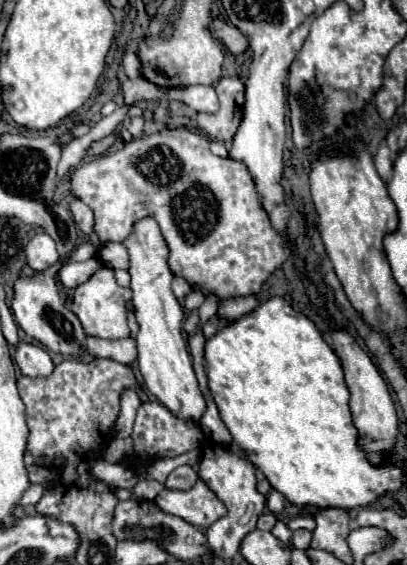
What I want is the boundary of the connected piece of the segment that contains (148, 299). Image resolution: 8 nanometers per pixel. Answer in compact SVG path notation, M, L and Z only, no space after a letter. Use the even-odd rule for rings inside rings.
M153 217L139 219L133 225L133 231L121 241L129 251L129 275L131 275L131 291L133 291L133 307L139 323L139 333L135 337L139 349L139 371L147 389L157 397L161 405L165 405L175 417L187 419L199 425L199 419L205 413L205 397L199 389L191 355L187 349L187 341L181 335L183 323L183 307L175 299L171 291L173 273L167 265L167 243L159 229L159 223Z

